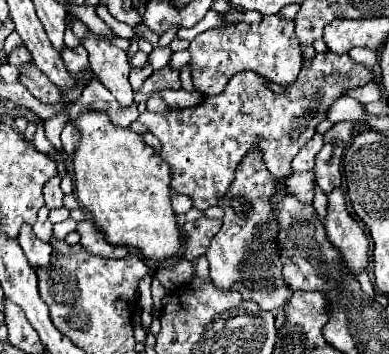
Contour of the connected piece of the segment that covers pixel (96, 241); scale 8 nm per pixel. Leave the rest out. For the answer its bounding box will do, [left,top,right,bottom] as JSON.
[77,220,129,258]

